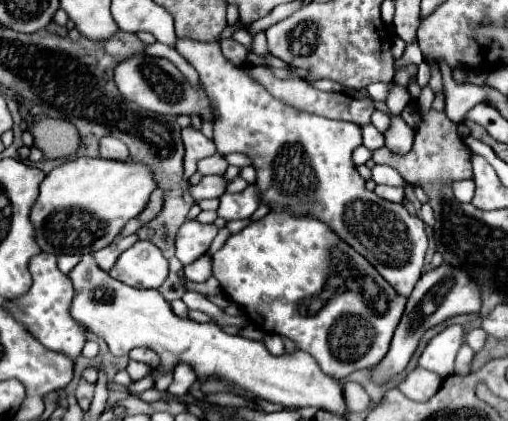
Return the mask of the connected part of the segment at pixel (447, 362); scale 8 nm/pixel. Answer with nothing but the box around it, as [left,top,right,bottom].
[419,326,463,378]

